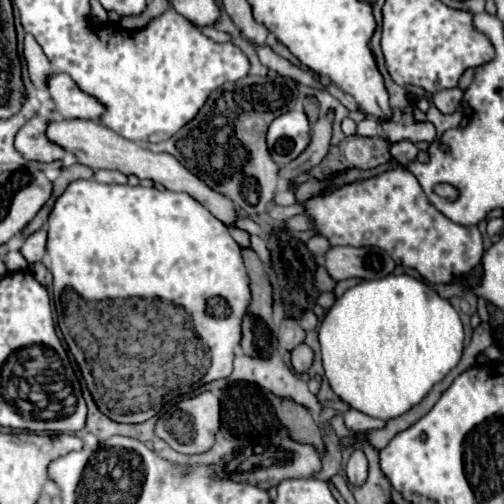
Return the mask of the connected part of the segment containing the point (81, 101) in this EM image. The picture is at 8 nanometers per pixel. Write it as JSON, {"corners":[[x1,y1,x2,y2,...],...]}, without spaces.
{"corners":[[54,72,48,76,48,92,50,98,54,102,54,114,62,116,62,118,80,118,80,120,96,120,102,116,104,106,80,92,80,88,76,88,74,80,68,74,62,72]]}

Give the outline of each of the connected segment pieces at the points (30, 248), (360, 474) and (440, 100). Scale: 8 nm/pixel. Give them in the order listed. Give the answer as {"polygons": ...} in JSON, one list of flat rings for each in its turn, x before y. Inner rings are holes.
{"polygons":[[[42,228,40,232,34,232,32,236,26,238,26,242,20,248,22,256,26,258,28,264,36,264,42,262,44,252,46,252,46,228]],[[362,450,352,452,352,456,346,464,346,476,348,476,348,482,354,486,364,484,366,476,368,476,368,462,366,462,366,456]],[[448,88,448,90,440,90,432,96,436,108,444,114,450,114,454,110,458,110,460,102,462,102,462,90,460,88]]]}

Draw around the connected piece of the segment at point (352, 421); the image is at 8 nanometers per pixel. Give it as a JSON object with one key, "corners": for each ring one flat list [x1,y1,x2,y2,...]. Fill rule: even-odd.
{"corners":[[350,408,348,412,344,412,344,424,352,432,366,432,366,430,378,430,378,428,382,428,384,420,364,416,362,412,356,412,354,408]]}

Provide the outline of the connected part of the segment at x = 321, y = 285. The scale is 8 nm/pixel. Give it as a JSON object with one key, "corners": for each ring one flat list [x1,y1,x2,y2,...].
{"corners":[[318,268,318,272,316,272,316,288,322,290,322,292,336,288,336,282,328,276,328,272,324,268]]}

